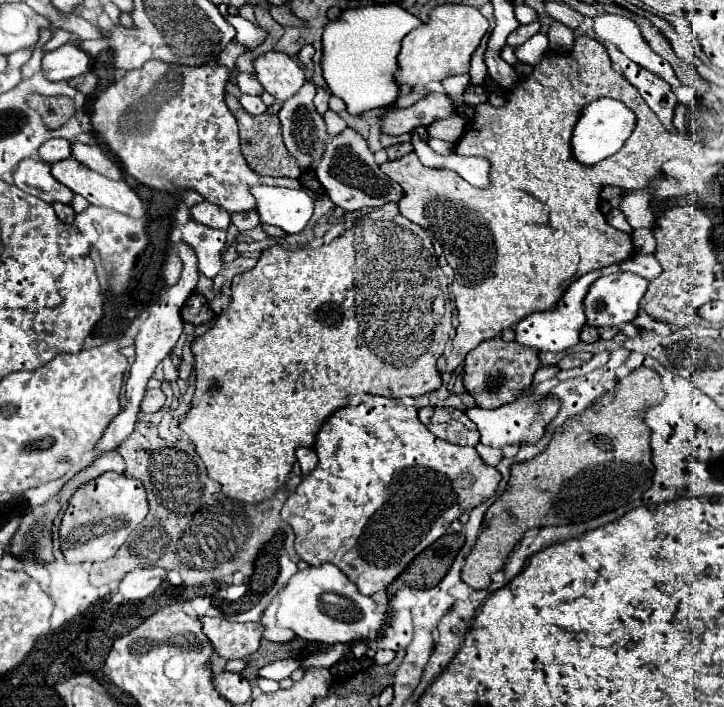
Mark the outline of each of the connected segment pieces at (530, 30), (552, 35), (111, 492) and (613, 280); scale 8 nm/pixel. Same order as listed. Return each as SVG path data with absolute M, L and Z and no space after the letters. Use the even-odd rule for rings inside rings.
M532 22L528 26L518 26L510 36L508 36L508 46L520 46L524 44L528 38L532 38L536 32L540 30L540 22Z
M554 22L550 26L550 32L548 32L548 40L550 40L550 50L570 50L572 44L574 44L574 32L564 26L562 22Z
M106 472L100 478L84 484L72 496L62 518L60 538L62 552L68 562L100 562L112 558L126 542L128 534L146 518L148 500L142 482L124 474Z
M614 272L610 276L598 278L590 286L590 290L586 294L586 302L584 302L588 324L596 326L596 328L604 328L604 326L616 328L624 322L634 320L636 314L638 314L640 300L646 294L646 288L648 288L648 280L644 280L642 276L632 274L632 272Z

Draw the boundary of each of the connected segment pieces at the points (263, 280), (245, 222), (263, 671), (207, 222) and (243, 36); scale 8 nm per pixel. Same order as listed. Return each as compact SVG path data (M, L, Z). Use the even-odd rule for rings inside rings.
M354 228L346 230L340 238L320 248L300 248L300 250L290 250L284 246L266 248L260 254L258 264L252 270L232 278L232 300L230 300L228 310L218 314L212 328L192 342L194 372L198 376L198 382L196 382L196 392L194 392L190 410L180 422L180 430L194 444L194 450L202 458L208 476L222 484L222 492L228 498L242 500L248 504L258 504L270 498L286 482L286 476L290 474L296 462L294 450L298 446L314 444L318 426L322 426L322 422L332 414L332 410L338 410L338 406L342 406L346 394L368 392L368 394L390 396L390 398L404 398L404 396L414 398L414 396L422 396L426 392L440 388L442 380L440 380L440 372L436 370L436 358L430 358L430 354L426 354L426 358L418 358L418 362L414 362L410 370L394 370L394 366L386 366L386 362L378 362L378 358L374 358L374 354L366 350L366 342L362 342L362 334L358 334L358 322L354 322L354 258L358 258L358 254L354 254Z
M250 210L250 212L242 212L242 214L234 214L232 216L232 224L240 230L240 232L246 232L246 230L252 230L256 228L260 222L260 216L256 210Z
M282 658L282 660L270 662L270 664L266 664L264 668L260 668L256 680L258 680L258 678L268 678L268 680L280 682L282 678L288 678L296 668L300 668L300 666L298 666L298 660L294 660L294 658Z
M206 200L192 206L190 214L196 222L200 222L204 226L210 226L210 228L216 228L216 230L226 230L230 226L230 214L226 210L222 210L220 206L210 204Z
M228 16L228 22L236 28L234 42L238 42L240 46L244 46L244 50L254 50L266 38L266 30L262 30L260 26L252 24L250 20L246 20L242 16Z

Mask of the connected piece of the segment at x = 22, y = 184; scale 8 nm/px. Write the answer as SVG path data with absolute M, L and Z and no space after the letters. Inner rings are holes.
M24 158L16 172L14 172L14 184L24 190L24 192L34 192L38 198L44 202L62 202L70 204L74 198L74 192L66 186L62 186L52 174L50 174L50 164L34 160L34 158Z

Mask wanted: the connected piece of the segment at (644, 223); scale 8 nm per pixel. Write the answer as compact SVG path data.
M650 188L638 190L622 198L620 210L626 214L626 220L632 228L652 228L655 222L654 214L650 210L652 192Z

